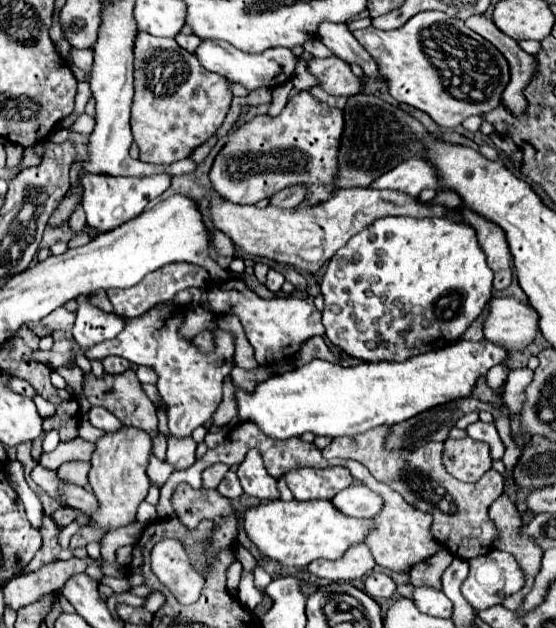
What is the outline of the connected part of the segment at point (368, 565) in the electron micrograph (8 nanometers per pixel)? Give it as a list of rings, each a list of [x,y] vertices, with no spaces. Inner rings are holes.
[[[365,544],[359,546],[351,546],[351,550],[347,550],[347,554],[339,560],[319,560],[319,562],[311,562],[307,566],[307,570],[319,578],[331,580],[331,582],[353,582],[363,578],[369,570],[373,570],[375,560],[369,552],[369,548]]]

